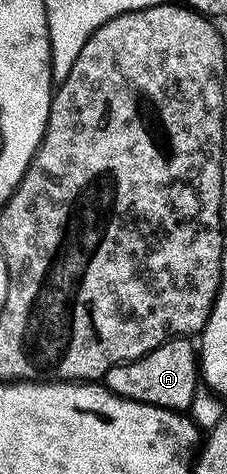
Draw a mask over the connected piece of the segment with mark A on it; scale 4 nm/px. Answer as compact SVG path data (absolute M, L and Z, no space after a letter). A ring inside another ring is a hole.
M189 338L172 340L159 350L144 356L133 364L121 364L105 375L104 387L125 400L134 400L140 404L154 404L157 408L166 408L172 412L188 413L189 407L197 400L199 388L199 352L194 341Z

